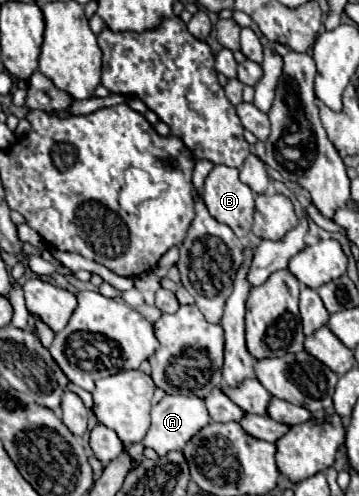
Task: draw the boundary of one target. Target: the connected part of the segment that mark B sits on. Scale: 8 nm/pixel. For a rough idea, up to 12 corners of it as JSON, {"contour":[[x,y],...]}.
{"contour":[[215,166],[205,178],[209,214],[237,238],[251,232],[253,190],[239,170]]}

